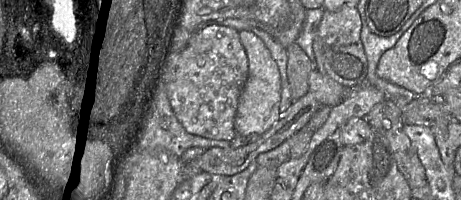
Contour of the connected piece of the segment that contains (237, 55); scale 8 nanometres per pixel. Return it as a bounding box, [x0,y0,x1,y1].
[158,25,248,141]

